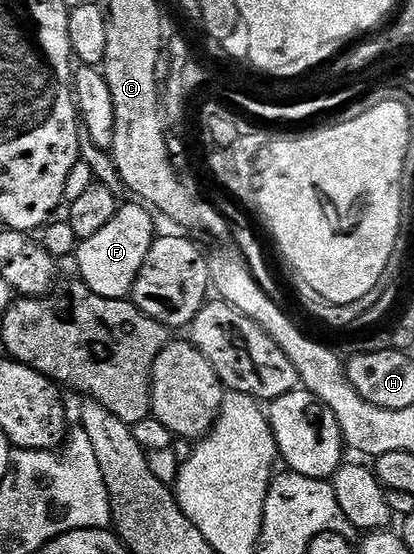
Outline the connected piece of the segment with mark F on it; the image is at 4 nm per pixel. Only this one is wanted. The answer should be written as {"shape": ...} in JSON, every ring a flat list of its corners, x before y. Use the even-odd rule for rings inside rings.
{"shape":[[129,205,121,210,118,208,112,221,95,232,93,238,82,240,77,245,78,249,76,246,75,265,76,268,77,265,81,268,81,277,85,280,84,288,97,297,108,301,124,301,130,296,133,285,138,284,137,276,151,244,151,237,137,226,148,223,150,210,137,205]]}

